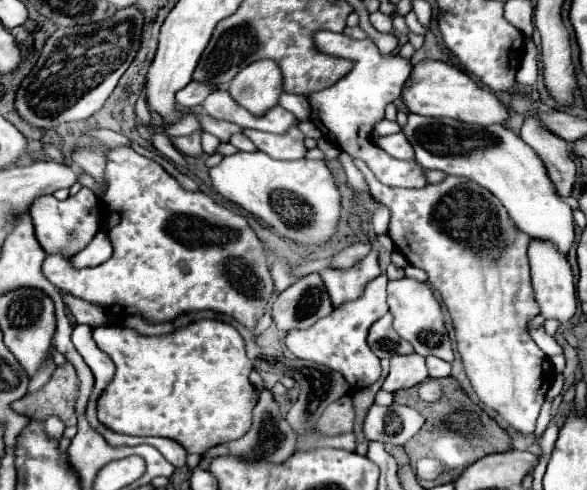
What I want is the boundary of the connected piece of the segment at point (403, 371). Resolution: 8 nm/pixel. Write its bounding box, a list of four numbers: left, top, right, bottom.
[383,353,427,393]

